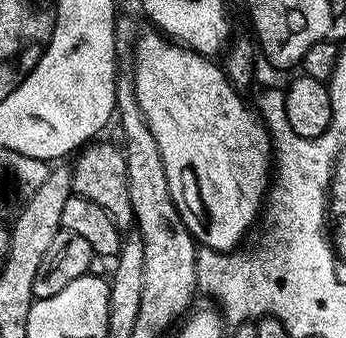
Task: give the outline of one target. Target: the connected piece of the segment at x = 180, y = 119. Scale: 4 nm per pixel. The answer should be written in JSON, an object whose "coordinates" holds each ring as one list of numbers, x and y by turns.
{"coordinates":[[158,31,151,33,140,32,133,45,133,76,135,79,135,90,137,91,137,103,149,123,149,131,153,131,153,139,157,139,157,147,161,150,161,163,165,163,165,179,169,183,169,191,185,227,190,231,192,237,202,248,215,249,219,253,235,251,244,244,243,236,255,225,255,220,260,220,261,210,265,205,265,198,269,192,269,186,273,180,273,142,271,133,267,129,262,116,255,113,247,106,244,94,231,84,226,73,212,58,204,57,202,53,194,53,192,49,186,49,181,44,164,37]]}

